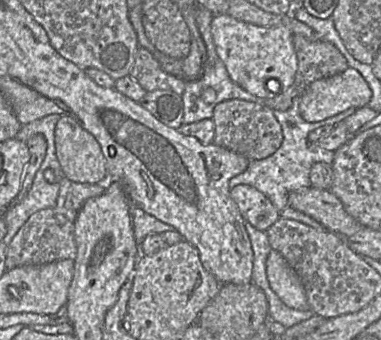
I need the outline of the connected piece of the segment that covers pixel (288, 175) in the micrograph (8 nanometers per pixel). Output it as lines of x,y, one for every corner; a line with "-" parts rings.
300,97
293,100
288,110
272,110
272,112
282,129
283,141
281,146
265,159
250,160
247,169
243,173
231,178
228,185
230,190
240,184
256,188
281,212
288,207
288,195
290,192
311,186
310,171
312,166
318,162
332,165
335,152
324,149
316,142
308,140
310,132
327,125
328,118
314,123
305,121
300,115

